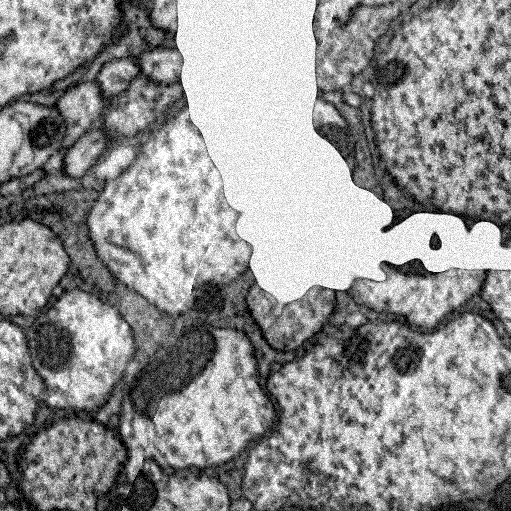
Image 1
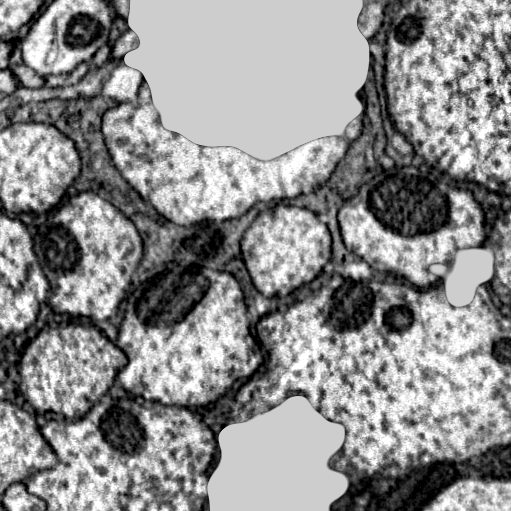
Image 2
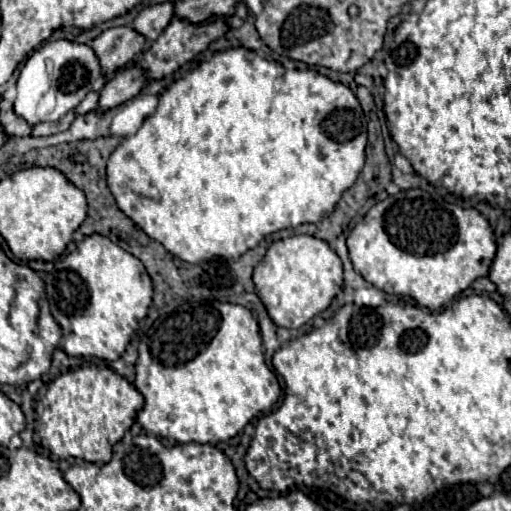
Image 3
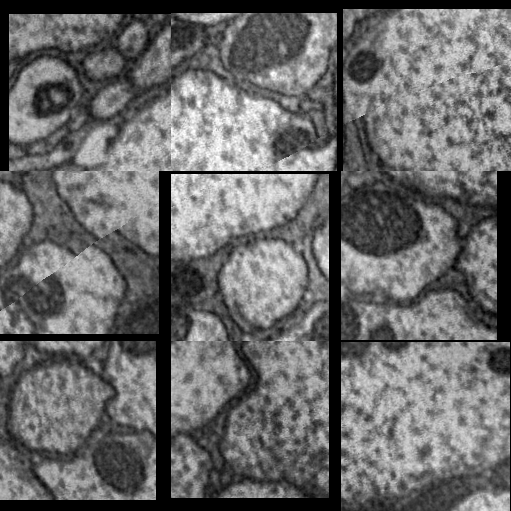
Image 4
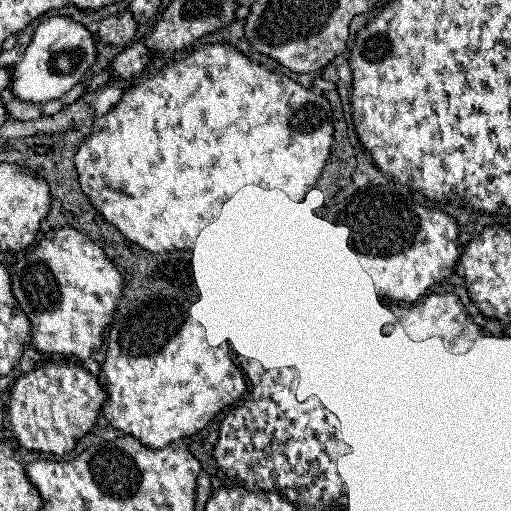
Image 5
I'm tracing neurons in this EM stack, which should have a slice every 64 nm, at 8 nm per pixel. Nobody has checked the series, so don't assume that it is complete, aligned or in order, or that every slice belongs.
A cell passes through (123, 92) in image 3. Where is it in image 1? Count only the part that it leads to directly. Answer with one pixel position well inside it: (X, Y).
(92, 145)

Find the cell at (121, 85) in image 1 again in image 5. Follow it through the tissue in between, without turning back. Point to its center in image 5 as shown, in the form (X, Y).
(146, 4)

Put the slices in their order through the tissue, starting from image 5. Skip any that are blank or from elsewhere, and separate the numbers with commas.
5, 4, 2, 3, 1

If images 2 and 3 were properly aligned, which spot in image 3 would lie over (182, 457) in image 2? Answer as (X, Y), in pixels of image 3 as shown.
(205, 493)

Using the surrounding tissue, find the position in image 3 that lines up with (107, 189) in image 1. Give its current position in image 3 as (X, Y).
(130, 137)

